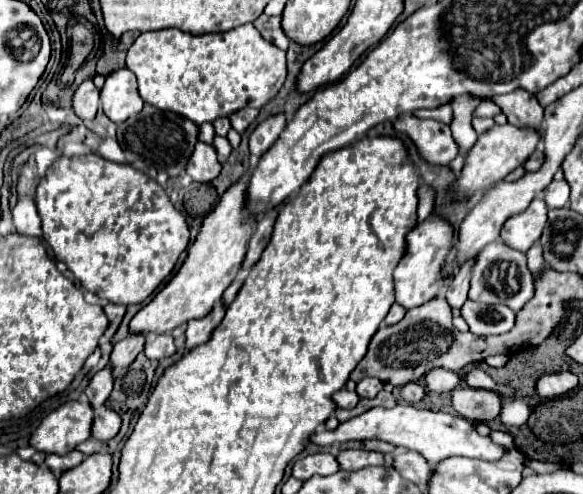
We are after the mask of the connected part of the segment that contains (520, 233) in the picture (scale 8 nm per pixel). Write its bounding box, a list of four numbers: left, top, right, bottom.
[500,198,548,253]

